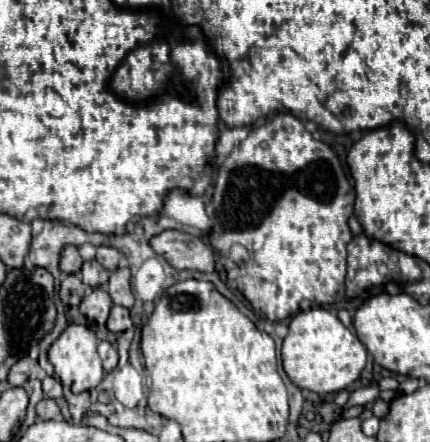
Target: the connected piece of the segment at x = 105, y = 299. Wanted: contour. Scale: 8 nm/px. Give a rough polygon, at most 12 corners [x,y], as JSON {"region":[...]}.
{"region":[[93,287],[79,309],[89,323],[103,329],[111,301],[105,287]]}

